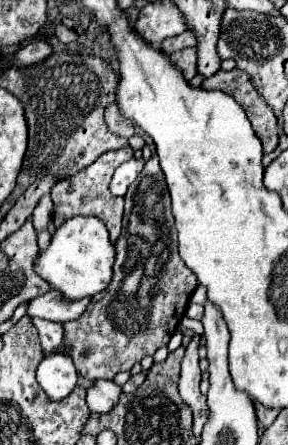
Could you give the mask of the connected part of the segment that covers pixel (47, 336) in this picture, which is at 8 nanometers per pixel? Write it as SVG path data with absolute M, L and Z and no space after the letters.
M33 317L31 321L33 321L33 325L39 331L39 339L41 339L45 355L57 353L57 351L65 351L65 345L63 345L63 325L61 323L47 321L47 319L37 319L37 317Z

